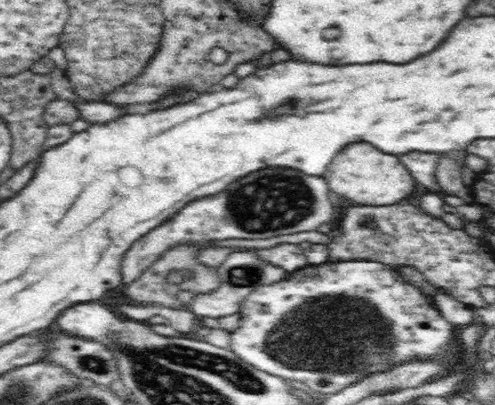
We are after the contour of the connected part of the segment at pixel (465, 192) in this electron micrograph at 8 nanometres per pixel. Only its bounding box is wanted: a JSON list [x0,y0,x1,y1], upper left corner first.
[436,158,475,204]

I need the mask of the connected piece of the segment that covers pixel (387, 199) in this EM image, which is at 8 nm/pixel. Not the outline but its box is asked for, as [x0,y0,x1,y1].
[324,142,414,207]

